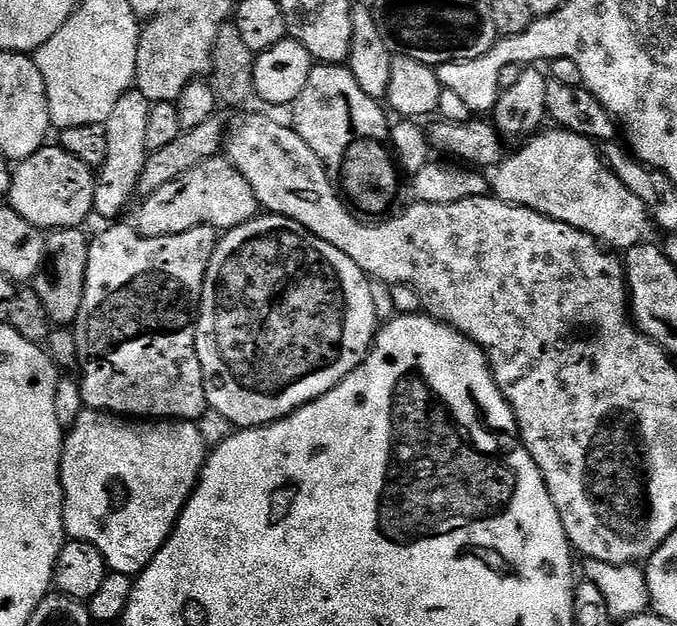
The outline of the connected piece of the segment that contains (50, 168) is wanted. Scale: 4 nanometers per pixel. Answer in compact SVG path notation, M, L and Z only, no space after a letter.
M45 146L13 167L6 204L41 230L78 228L87 225L88 216L93 215L96 177L82 158L74 158L59 146Z

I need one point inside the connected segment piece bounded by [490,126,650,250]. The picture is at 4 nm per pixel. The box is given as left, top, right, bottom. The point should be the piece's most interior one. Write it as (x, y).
(560, 174)

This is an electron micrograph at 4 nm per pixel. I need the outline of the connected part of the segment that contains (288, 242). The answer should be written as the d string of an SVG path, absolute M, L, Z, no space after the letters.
M258 214L250 222L246 222L237 228L229 228L217 239L214 258L210 258L210 266L206 270L204 279L204 293L200 299L200 311L196 317L196 349L198 350L198 362L202 362L202 374L206 382L206 398L208 407L218 410L237 429L261 428L263 424L272 424L289 416L296 408L309 404L322 394L334 390L342 378L346 378L368 356L368 351L376 341L378 331L378 315L376 303L371 293L373 281L342 250L330 246L322 238L308 232L306 226L302 226L296 220L285 216L273 216L271 214Z

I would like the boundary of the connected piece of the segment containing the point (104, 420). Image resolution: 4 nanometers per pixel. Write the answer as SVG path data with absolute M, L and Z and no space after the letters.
M85 410L65 435L60 459L65 533L71 539L98 546L111 571L135 578L170 538L205 463L206 445L193 421L125 418L110 412Z

